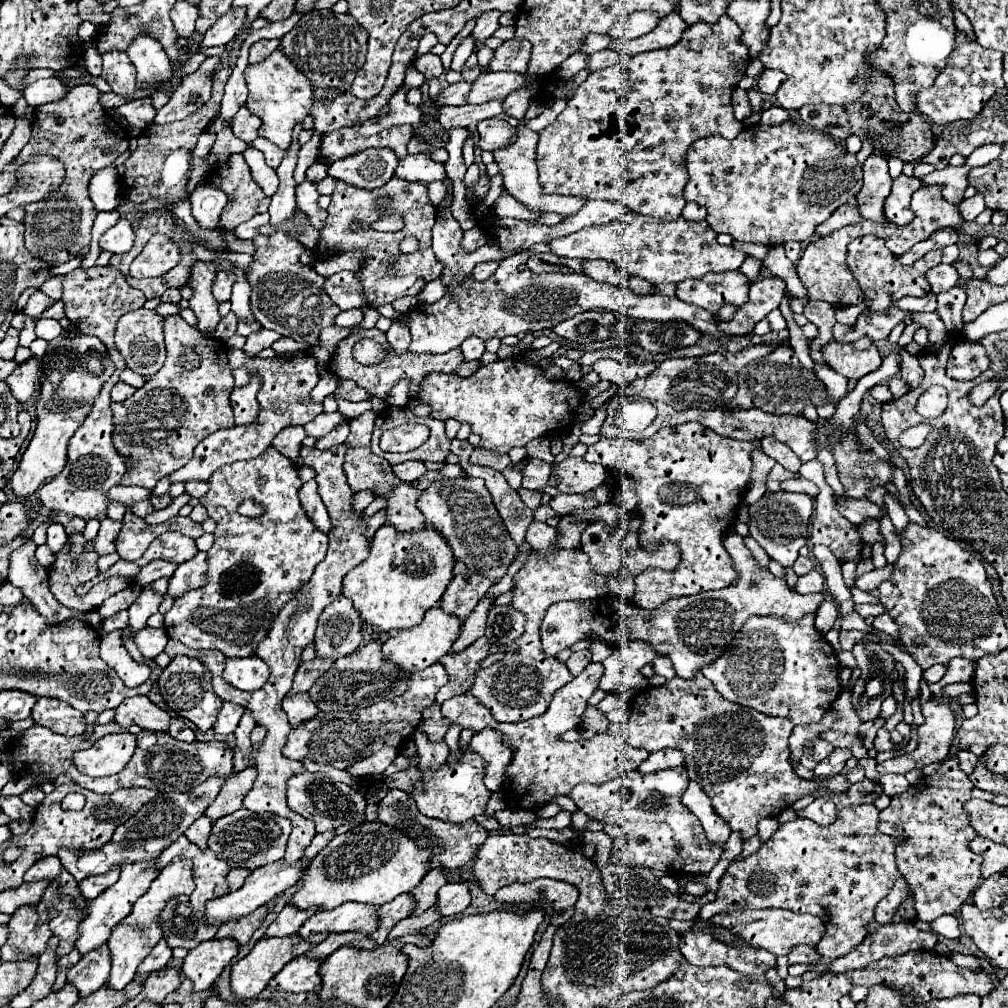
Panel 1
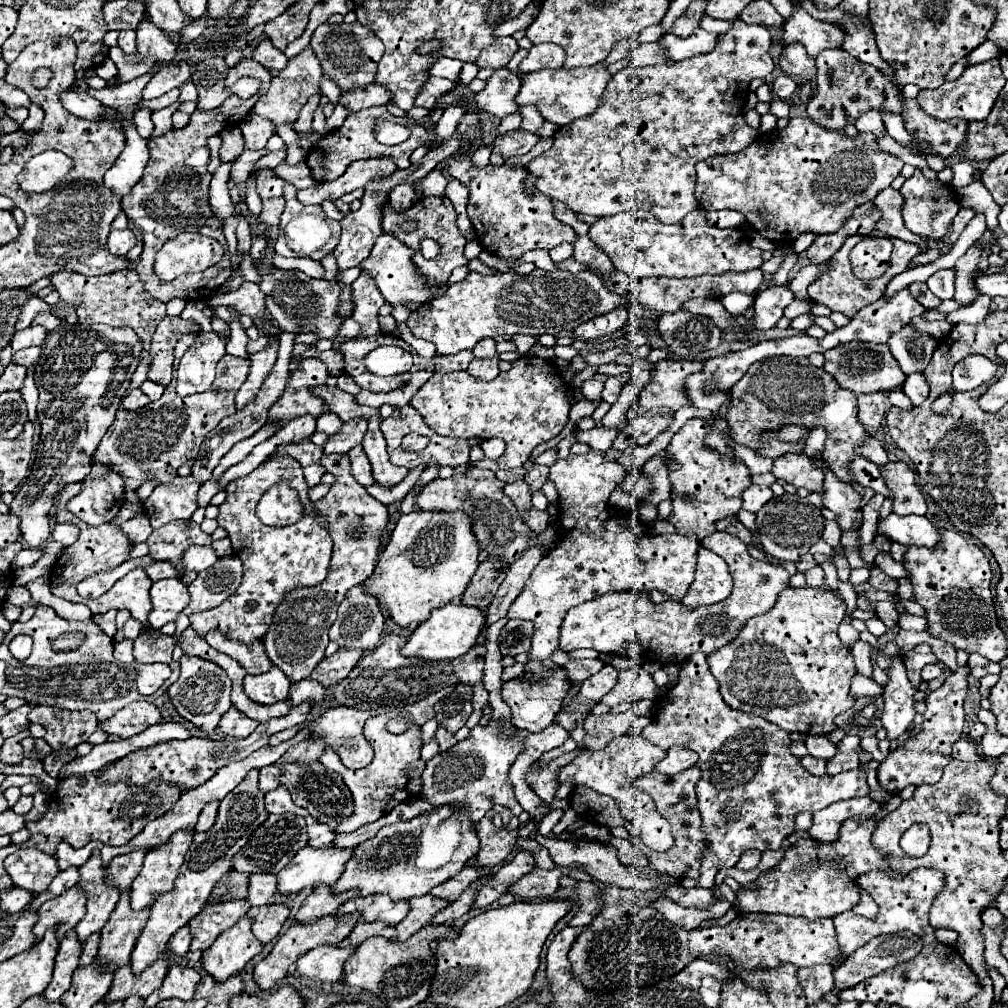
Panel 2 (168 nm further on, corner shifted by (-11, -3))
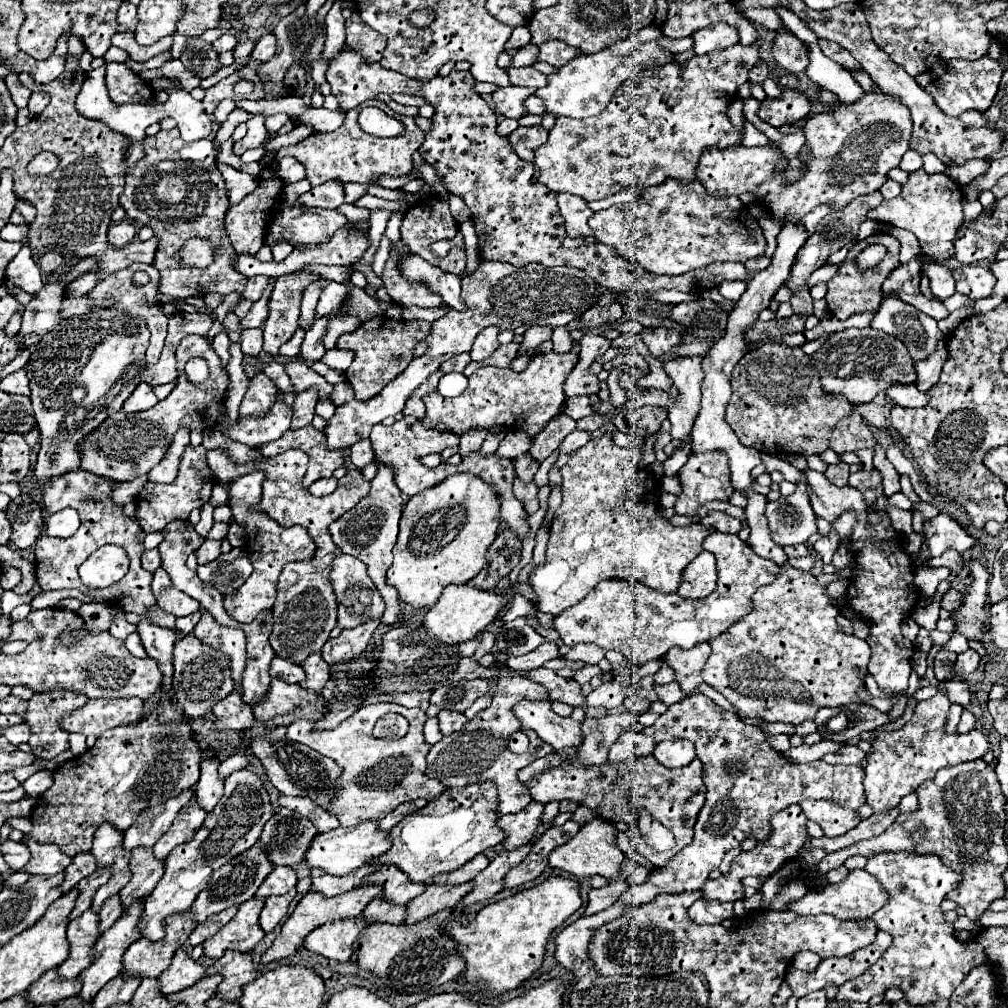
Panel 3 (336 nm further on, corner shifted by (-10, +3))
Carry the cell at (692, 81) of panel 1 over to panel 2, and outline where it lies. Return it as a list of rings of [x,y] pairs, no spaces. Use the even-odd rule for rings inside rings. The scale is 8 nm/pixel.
[[[737,19],[735,27],[729,29],[727,33],[723,33],[719,37],[719,45],[707,55],[697,55],[695,59],[685,59],[685,61],[679,61],[679,63],[663,63],[663,65],[653,65],[653,67],[627,67],[627,69],[615,73],[613,79],[607,83],[607,89],[603,93],[599,109],[589,117],[583,117],[583,119],[579,119],[571,125],[559,127],[553,135],[553,147],[529,161],[527,169],[531,171],[531,175],[535,175],[539,179],[537,189],[541,193],[549,195],[551,199],[567,203],[575,213],[585,213],[585,215],[593,215],[593,217],[607,217],[607,215],[615,215],[615,213],[621,213],[621,211],[645,209],[645,211],[655,213],[659,219],[663,219],[663,223],[679,223],[679,219],[683,219],[689,211],[695,211],[699,207],[699,203],[693,195],[695,193],[695,165],[701,159],[709,159],[711,155],[739,153],[757,139],[757,131],[753,131],[743,119],[743,107],[747,103],[747,85],[749,85],[749,81],[755,79],[755,77],[767,77],[775,69],[773,59],[769,55],[769,47],[771,47],[771,35],[769,35],[767,27],[747,25],[747,23]]]

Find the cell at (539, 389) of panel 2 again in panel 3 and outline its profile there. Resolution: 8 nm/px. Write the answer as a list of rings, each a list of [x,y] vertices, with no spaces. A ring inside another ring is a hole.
[[[550,351],[534,355],[522,373],[516,373],[512,369],[480,367],[476,373],[470,375],[470,383],[462,395],[448,399],[442,397],[438,391],[428,393],[424,397],[426,415],[420,423],[426,429],[446,425],[458,435],[476,427],[492,429],[498,425],[504,429],[520,429],[528,437],[536,437],[548,425],[550,419],[562,413],[562,403],[566,401],[562,385],[568,373],[576,367],[576,363],[578,355],[574,353],[558,355]]]

